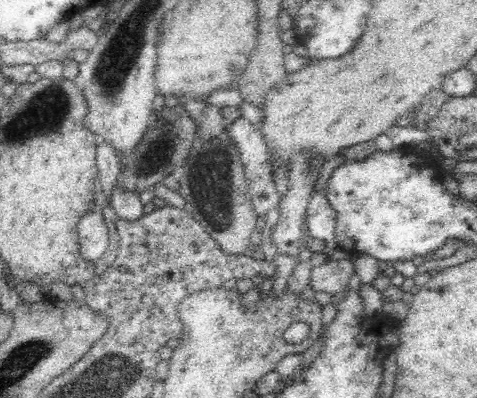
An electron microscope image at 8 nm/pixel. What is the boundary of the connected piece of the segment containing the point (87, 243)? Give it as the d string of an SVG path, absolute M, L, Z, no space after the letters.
M102 210L86 212L78 223L77 231L82 258L94 262L106 253L110 237Z

